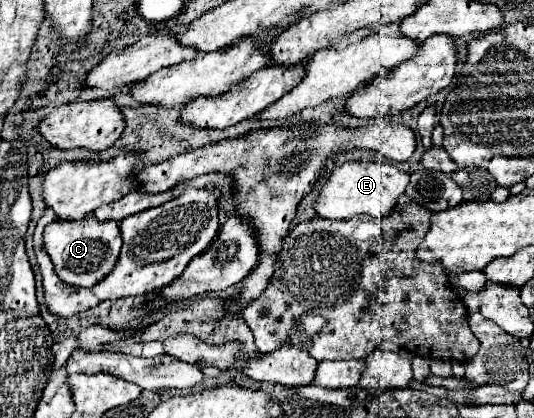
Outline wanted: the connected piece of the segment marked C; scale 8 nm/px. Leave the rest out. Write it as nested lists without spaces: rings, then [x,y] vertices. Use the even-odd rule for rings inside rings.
[[[89,213],[79,221],[55,221],[47,225],[43,231],[43,243],[53,261],[55,273],[65,283],[75,287],[93,287],[115,267],[123,239],[117,221],[97,221],[97,217]]]

